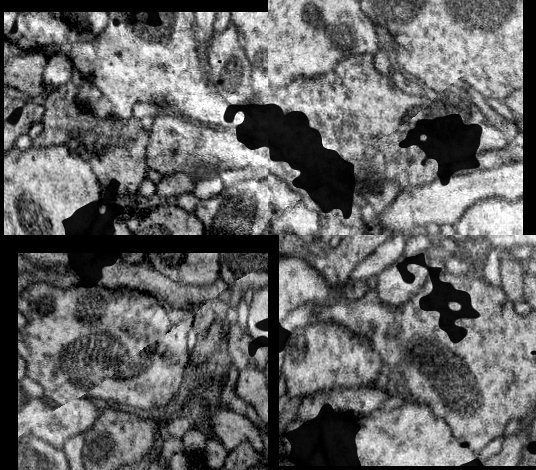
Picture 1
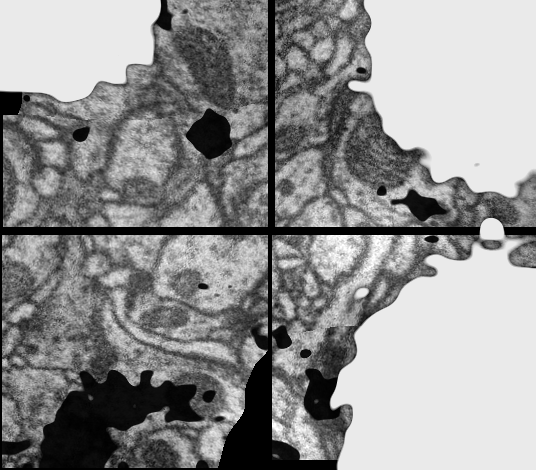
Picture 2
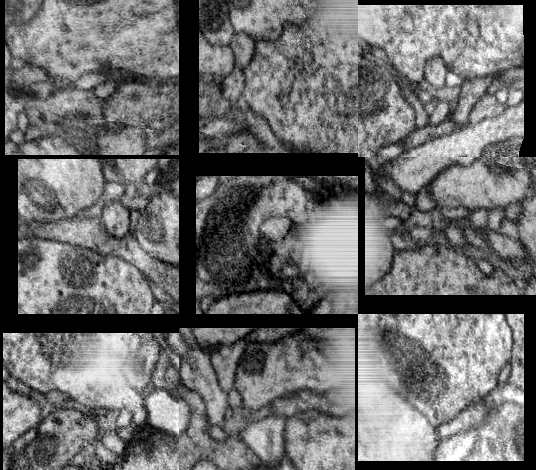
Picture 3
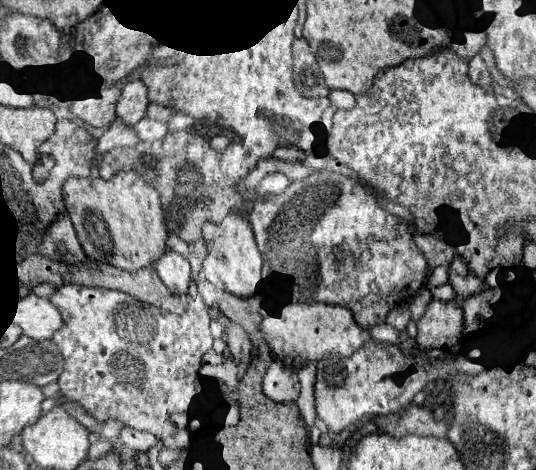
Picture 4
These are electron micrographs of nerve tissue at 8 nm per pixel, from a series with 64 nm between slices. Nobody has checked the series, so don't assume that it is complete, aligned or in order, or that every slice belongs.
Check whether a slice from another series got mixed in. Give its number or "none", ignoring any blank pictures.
none

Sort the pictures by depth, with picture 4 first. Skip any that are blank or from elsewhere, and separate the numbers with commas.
4, 3, 1, 2

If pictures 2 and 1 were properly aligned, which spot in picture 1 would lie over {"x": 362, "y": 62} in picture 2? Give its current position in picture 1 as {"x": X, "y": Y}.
{"x": 195, "y": 395}

